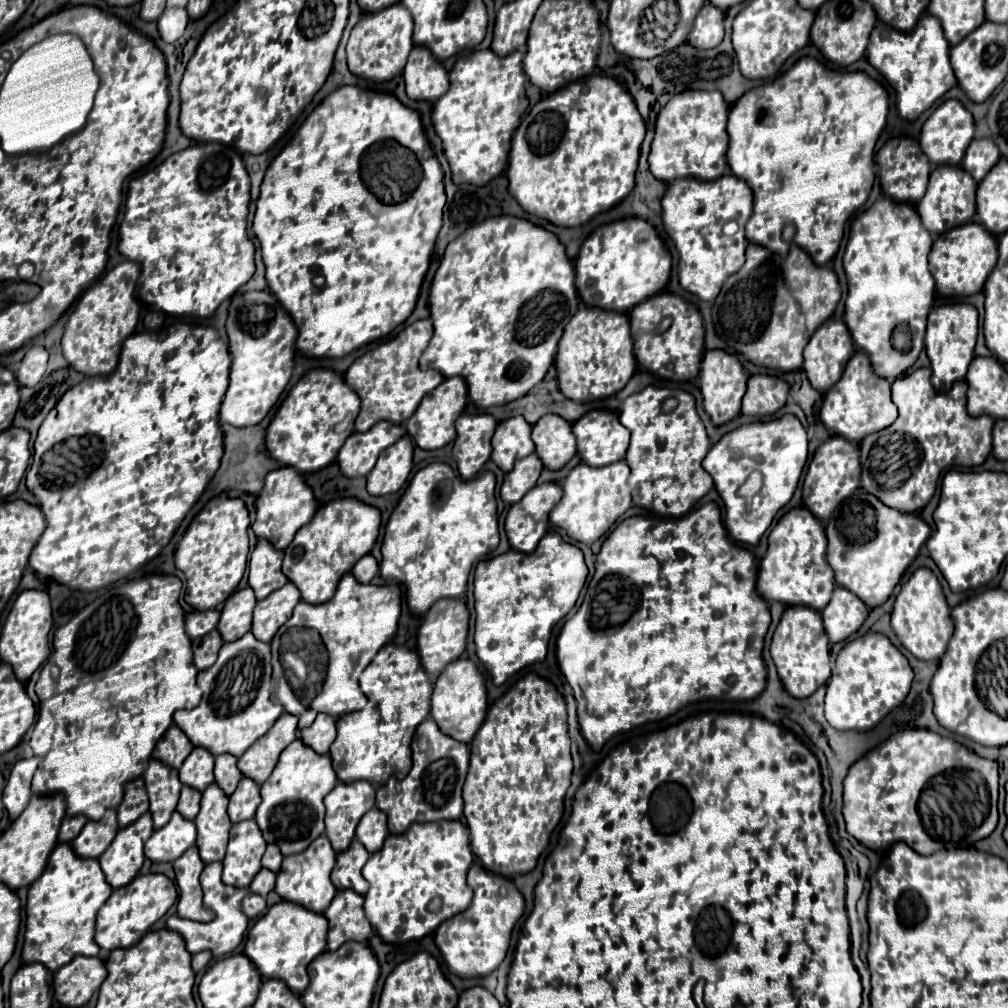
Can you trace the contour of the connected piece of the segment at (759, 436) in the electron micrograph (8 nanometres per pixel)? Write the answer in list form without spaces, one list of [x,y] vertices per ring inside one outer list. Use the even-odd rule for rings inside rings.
[[[784,415],[772,421],[756,421],[742,425],[730,433],[726,433],[704,457],[702,467],[714,479],[714,487],[720,493],[726,505],[726,529],[728,533],[748,545],[758,545],[760,537],[772,525],[776,513],[792,499],[798,479],[802,475],[802,467],[808,457],[808,437],[806,429],[794,415]],[[752,471],[760,471],[764,475],[762,489],[754,495],[750,503],[750,511],[742,513],[742,499],[738,497],[738,487],[748,479]]]

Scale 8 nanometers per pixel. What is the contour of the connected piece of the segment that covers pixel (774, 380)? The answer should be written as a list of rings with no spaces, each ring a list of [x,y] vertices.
[[[752,375],[748,379],[748,391],[742,401],[744,415],[772,415],[776,413],[788,397],[790,385],[780,377],[772,375]]]

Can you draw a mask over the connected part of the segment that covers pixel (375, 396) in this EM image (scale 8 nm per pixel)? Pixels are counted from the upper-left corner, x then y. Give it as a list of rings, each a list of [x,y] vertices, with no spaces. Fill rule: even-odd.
[[[420,319],[404,327],[396,337],[392,337],[386,343],[380,343],[376,349],[368,351],[366,355],[358,357],[350,369],[346,371],[346,383],[358,393],[362,401],[360,415],[356,419],[356,431],[368,431],[374,423],[386,419],[392,423],[404,423],[408,421],[408,415],[416,411],[420,405],[420,399],[432,391],[432,387],[438,387],[444,377],[438,371],[420,371],[418,359],[422,351],[426,349],[428,341],[432,339],[432,321]],[[406,383],[412,383],[408,387]]]

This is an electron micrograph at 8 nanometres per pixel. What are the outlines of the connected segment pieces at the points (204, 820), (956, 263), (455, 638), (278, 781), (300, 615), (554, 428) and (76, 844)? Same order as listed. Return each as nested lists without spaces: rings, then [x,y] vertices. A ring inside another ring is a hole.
[[[212,783],[202,793],[200,813],[194,819],[198,829],[196,845],[200,849],[200,857],[204,863],[222,861],[226,855],[228,831],[232,827],[226,807],[228,807],[228,797],[216,783]]]
[[[964,223],[960,227],[954,227],[952,231],[946,231],[940,235],[930,251],[930,273],[936,279],[936,291],[940,295],[958,295],[958,297],[970,297],[974,293],[980,293],[984,287],[984,281],[992,273],[998,259],[998,243],[996,237],[986,231],[980,223]]]
[[[440,599],[436,601],[424,617],[418,629],[418,655],[426,673],[440,673],[450,661],[458,659],[466,649],[468,637],[468,609],[462,599]]]
[[[300,739],[292,741],[280,755],[272,775],[262,783],[262,803],[256,809],[256,823],[266,839],[280,847],[282,855],[304,851],[316,837],[324,833],[324,803],[322,799],[338,783],[328,755],[318,755]]]
[[[346,573],[340,579],[336,595],[326,603],[306,603],[300,601],[294,607],[294,615],[286,621],[286,627],[310,627],[316,629],[328,649],[328,675],[324,679],[322,691],[314,697],[310,705],[304,703],[294,695],[288,681],[282,677],[276,683],[276,699],[284,705],[284,711],[296,715],[300,719],[298,729],[310,727],[318,713],[328,713],[332,717],[340,717],[350,711],[358,711],[366,705],[366,695],[358,687],[358,677],[366,669],[366,665],[374,659],[382,645],[386,645],[398,627],[400,617],[400,589],[398,585],[362,585],[354,579],[352,573]]]
[[[544,415],[532,427],[532,441],[546,469],[562,469],[576,455],[572,425],[560,415]]]
[[[108,809],[100,821],[88,821],[80,835],[72,841],[72,849],[80,857],[100,857],[116,837],[116,811]]]

